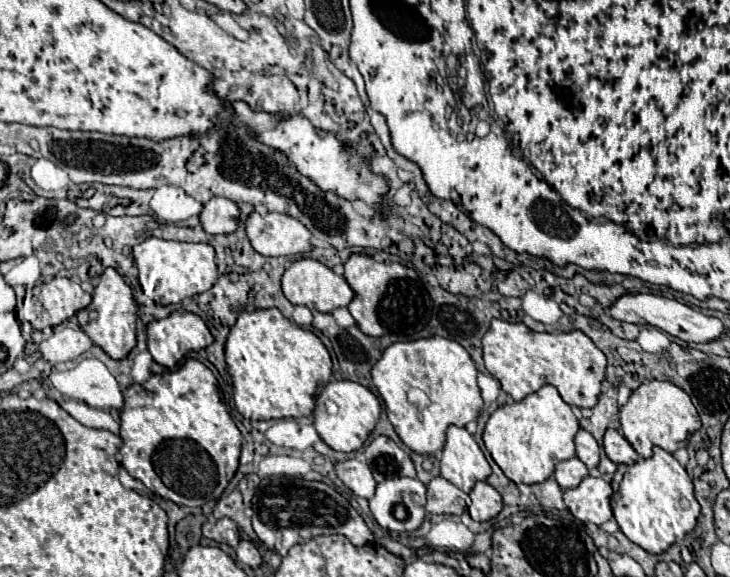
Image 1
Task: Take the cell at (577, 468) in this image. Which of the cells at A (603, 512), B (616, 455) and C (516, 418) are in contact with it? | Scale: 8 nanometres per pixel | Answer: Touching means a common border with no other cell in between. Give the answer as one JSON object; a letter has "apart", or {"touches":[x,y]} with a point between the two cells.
{"A":{"touches":[578,483]},"B":"apart","C":{"touches":[560,461]}}

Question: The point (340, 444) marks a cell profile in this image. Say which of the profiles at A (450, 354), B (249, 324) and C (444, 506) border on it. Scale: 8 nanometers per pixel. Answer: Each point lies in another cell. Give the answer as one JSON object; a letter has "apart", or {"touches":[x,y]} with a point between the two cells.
{"A":{"touches":[379,398]},"B":{"touches":[317,396]},"C":"apart"}

